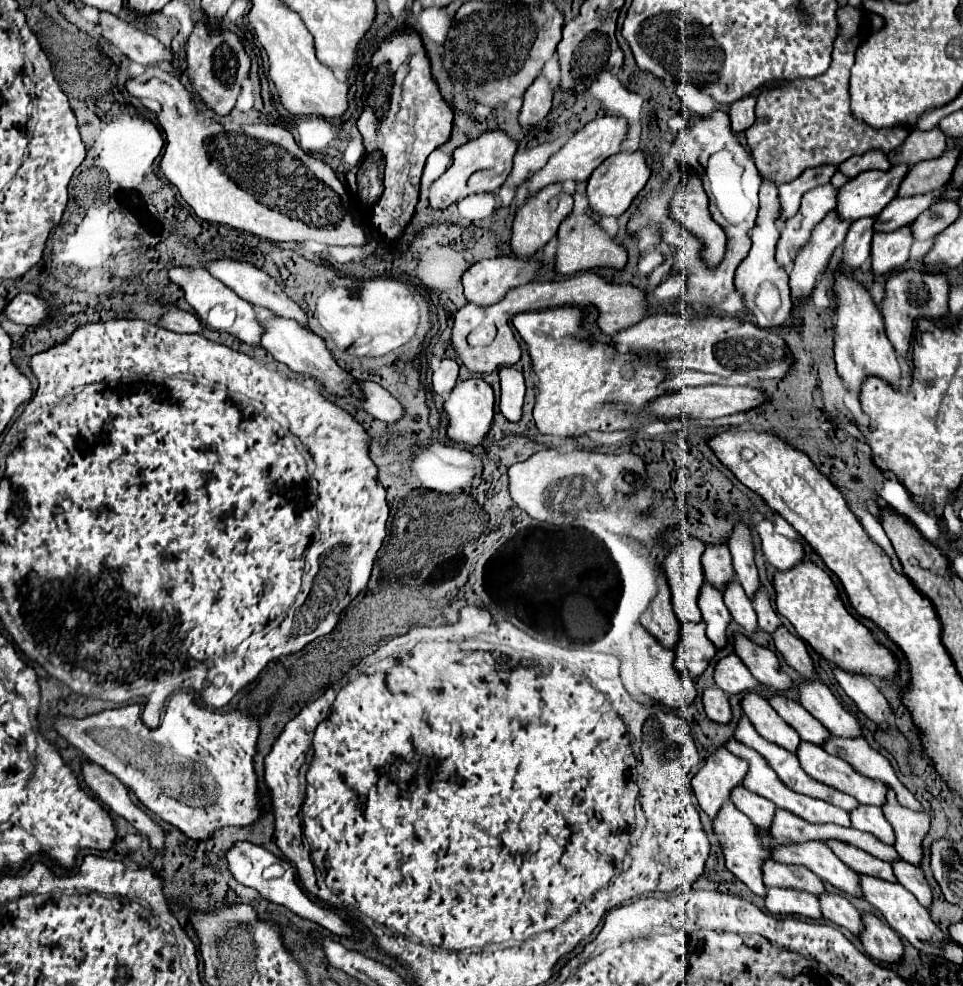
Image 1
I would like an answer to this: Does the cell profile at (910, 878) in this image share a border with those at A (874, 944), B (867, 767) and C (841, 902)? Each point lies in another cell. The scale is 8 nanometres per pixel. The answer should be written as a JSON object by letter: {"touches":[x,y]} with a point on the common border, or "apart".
{"A":"apart","B":"apart","C":"apart"}

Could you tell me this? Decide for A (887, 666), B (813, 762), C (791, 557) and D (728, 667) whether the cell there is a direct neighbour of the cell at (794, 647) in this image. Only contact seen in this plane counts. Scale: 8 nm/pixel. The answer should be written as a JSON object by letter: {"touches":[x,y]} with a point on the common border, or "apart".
{"A":{"touches":[800,638]},"B":"apart","C":"apart","D":"apart"}

